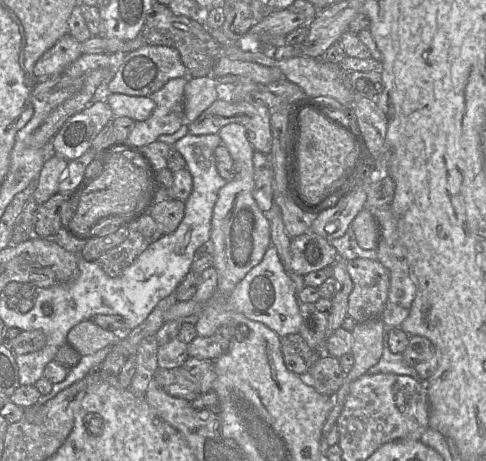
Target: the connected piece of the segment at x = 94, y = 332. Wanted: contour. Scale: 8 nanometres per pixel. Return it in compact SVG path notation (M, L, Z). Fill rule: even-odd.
M86 320L69 330L67 341L82 356L86 356L116 344L120 341L120 337L114 332L98 326L92 320Z

